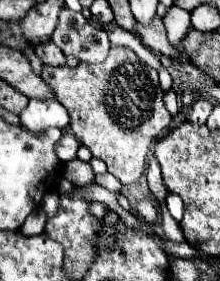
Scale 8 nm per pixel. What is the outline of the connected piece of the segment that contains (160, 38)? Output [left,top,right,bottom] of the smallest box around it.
[137,16,183,60]

